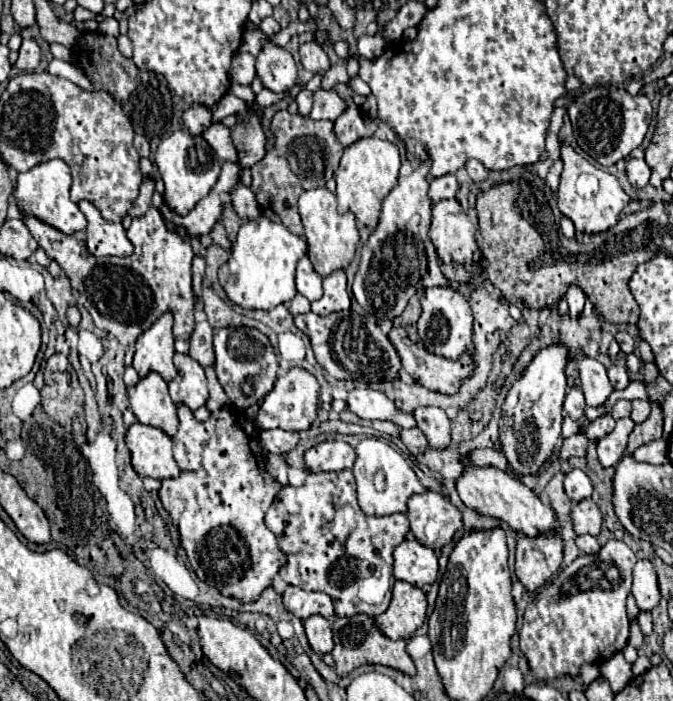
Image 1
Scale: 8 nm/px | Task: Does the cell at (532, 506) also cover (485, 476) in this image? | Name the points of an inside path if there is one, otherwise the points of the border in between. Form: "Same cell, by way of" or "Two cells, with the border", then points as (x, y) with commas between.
Same cell, by way of (526, 500), (498, 489)

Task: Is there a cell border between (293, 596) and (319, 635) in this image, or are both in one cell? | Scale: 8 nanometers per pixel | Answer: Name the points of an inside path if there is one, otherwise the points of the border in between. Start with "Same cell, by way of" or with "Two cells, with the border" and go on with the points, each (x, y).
Two cells, with the border (303, 622), (306, 619), (308, 619), (308, 617), (312, 617), (312, 615), (322, 615), (322, 617), (325, 617), (326, 619), (332, 619)

